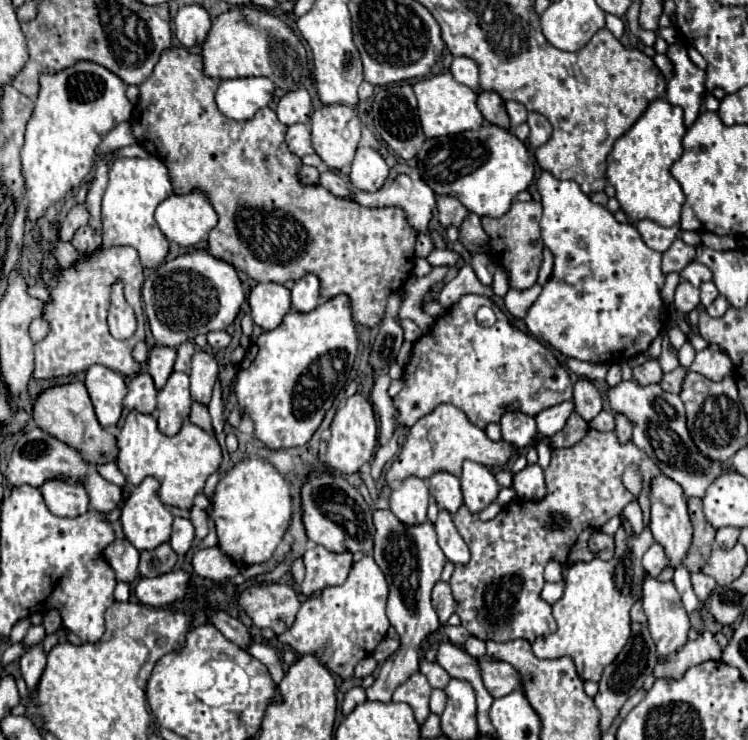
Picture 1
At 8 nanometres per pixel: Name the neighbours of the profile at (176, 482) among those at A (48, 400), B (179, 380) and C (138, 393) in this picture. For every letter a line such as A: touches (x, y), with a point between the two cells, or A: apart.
A: touches (116, 446)
B: touches (165, 433)
C: touches (141, 411)

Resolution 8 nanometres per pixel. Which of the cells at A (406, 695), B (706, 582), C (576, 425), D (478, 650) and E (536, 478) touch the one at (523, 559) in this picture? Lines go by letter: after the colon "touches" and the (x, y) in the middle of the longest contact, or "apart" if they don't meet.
A: apart
B: apart
C: touches (572, 445)
D: touches (477, 637)
E: touches (543, 496)

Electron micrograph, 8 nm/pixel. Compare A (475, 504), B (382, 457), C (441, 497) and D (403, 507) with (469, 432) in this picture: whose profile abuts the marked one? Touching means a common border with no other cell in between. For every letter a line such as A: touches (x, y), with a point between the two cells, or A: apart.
A: touches (473, 461)
B: touches (397, 454)
C: touches (445, 471)
D: touches (407, 477)

